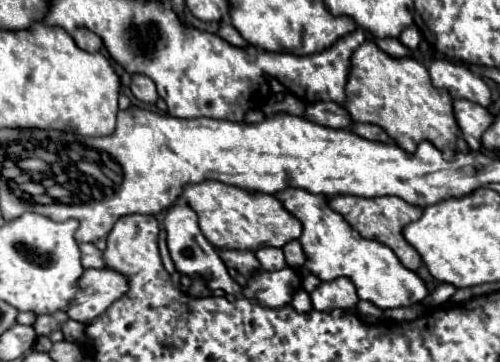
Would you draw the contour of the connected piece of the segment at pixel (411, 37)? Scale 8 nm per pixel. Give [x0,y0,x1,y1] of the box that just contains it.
[398,25,420,51]

